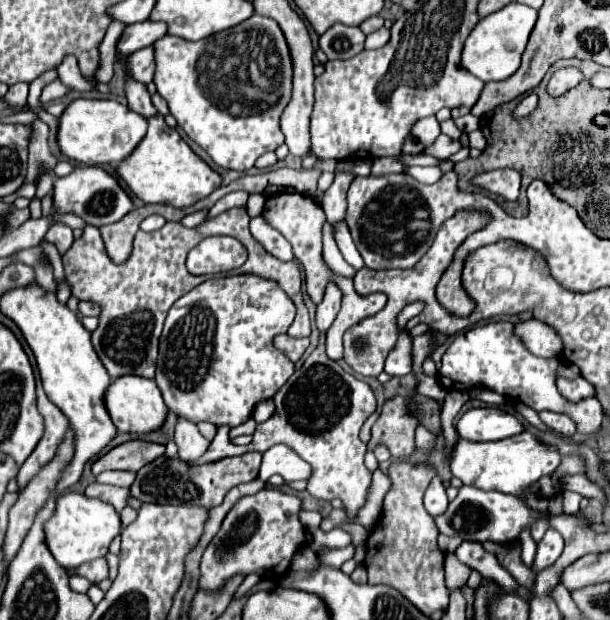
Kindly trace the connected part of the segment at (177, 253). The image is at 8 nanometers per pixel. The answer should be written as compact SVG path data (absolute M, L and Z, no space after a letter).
M231 208L215 218L205 220L195 228L185 228L181 222L167 222L163 228L155 232L137 232L135 248L131 258L125 264L111 264L105 252L99 228L87 226L83 236L73 242L73 246L63 254L65 278L73 288L73 296L77 300L95 302L101 306L99 328L91 334L95 352L99 354L103 366L107 368L111 378L123 374L135 374L143 378L155 378L155 362L157 362L157 344L163 330L163 322L171 304L201 284L203 276L193 276L185 268L185 258L195 244L199 244L207 236L227 234L237 238L249 252L247 262L239 268L239 274L255 274L261 278L275 280L287 296L297 306L295 322L289 328L293 338L303 338L311 334L309 312L301 294L301 270L297 262L281 262L271 256L249 232L249 214L245 208Z

